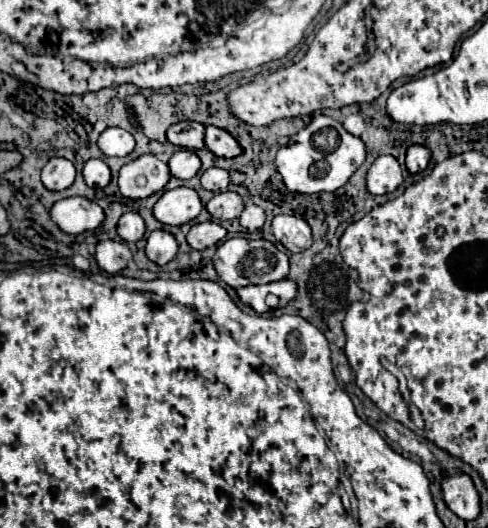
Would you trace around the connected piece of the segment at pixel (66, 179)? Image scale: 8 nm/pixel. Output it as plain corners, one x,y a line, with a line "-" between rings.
51,158
41,174
47,190
65,190
75,180
75,166
65,158

